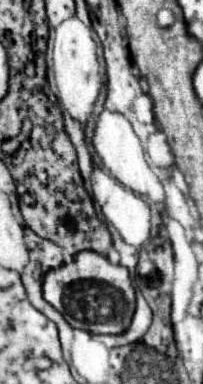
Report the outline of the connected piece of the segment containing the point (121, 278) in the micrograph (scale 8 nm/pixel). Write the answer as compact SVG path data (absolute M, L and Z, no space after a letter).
M81 251L71 263L49 269L43 277L43 297L75 329L89 333L123 333L135 311L135 291L123 265L113 265L105 255Z

